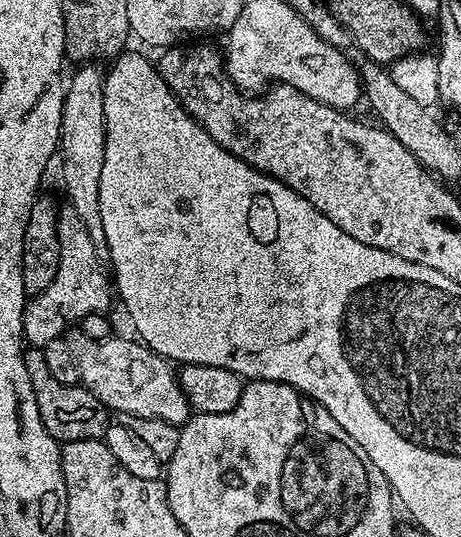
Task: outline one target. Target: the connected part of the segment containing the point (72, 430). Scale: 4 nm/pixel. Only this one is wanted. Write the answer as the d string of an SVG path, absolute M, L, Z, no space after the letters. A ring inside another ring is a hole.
M29 347L28 350L24 352L24 357L25 364L27 365L27 373L31 377L35 401L39 405L39 413L45 423L47 433L51 433L54 440L60 441L62 444L70 443L71 441L83 441L84 439L104 440L111 422L111 412L109 408L104 407L86 387L80 385L72 387L71 385L63 385L59 381L55 381L55 377L51 377L51 372L47 369L45 352L42 348Z

